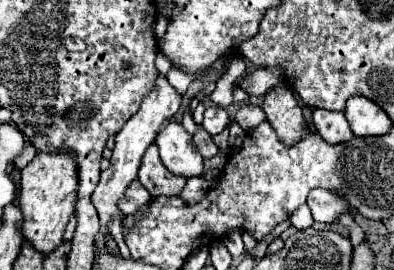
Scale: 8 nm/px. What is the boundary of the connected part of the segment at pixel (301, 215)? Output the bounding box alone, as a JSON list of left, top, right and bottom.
[290,204,314,230]

